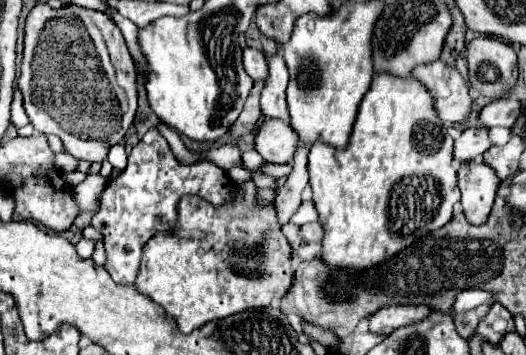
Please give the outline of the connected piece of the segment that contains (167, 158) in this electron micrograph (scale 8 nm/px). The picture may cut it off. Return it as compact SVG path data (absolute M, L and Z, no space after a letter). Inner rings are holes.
M151 127L143 139L129 153L127 167L107 183L101 195L101 207L93 215L91 225L103 235L105 243L105 271L119 285L131 285L139 267L141 247L149 237L157 233L173 233L177 227L177 205L183 195L199 195L215 207L231 203L235 195L235 185L229 181L227 173L215 163L199 161L193 165L181 165L167 139L159 129Z

